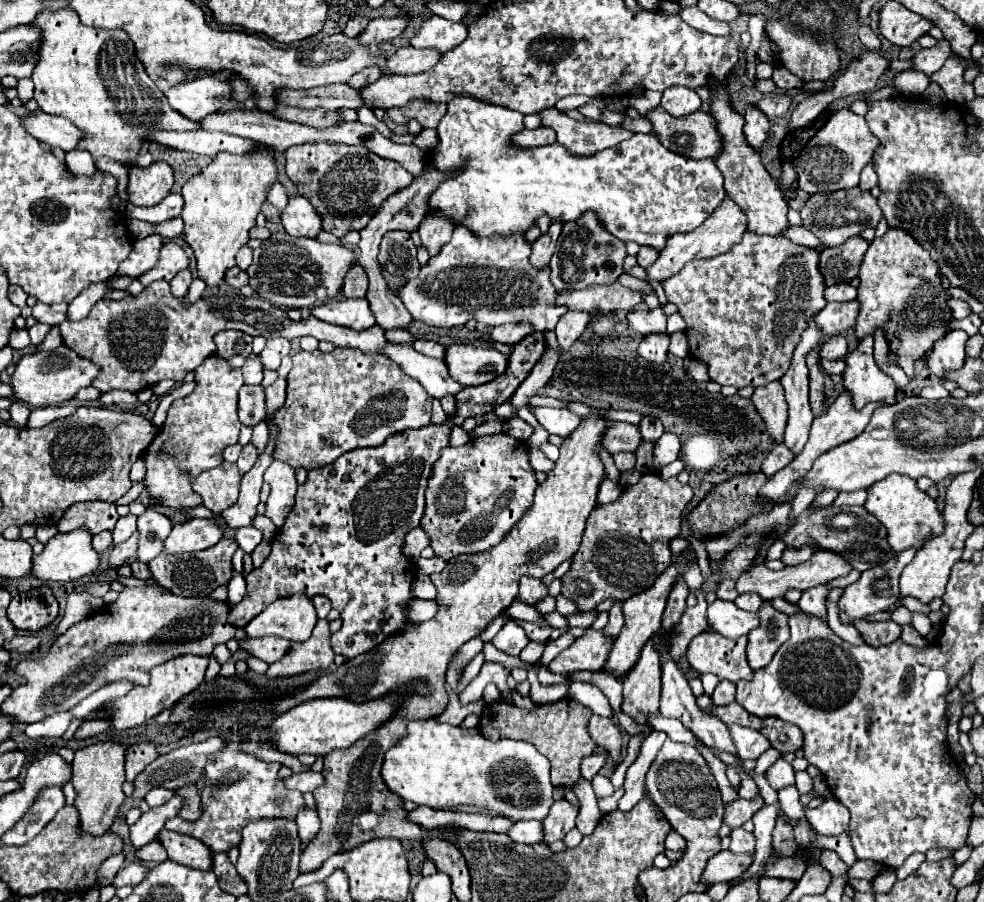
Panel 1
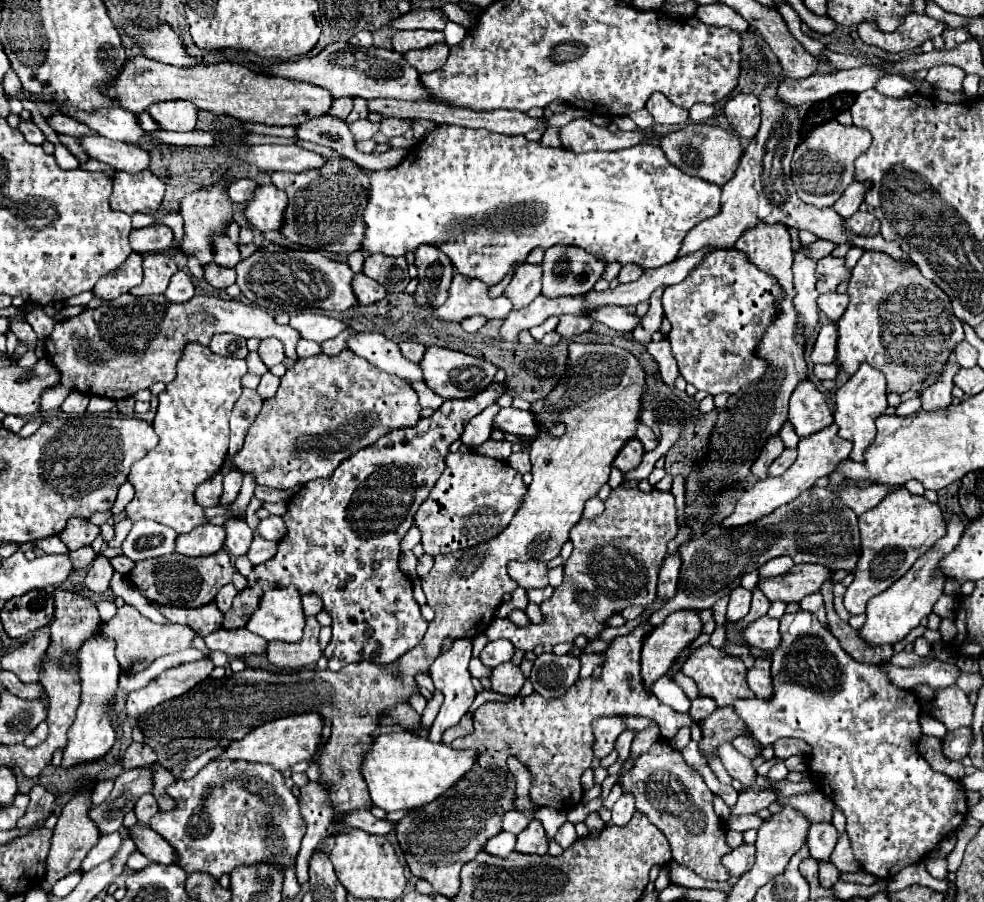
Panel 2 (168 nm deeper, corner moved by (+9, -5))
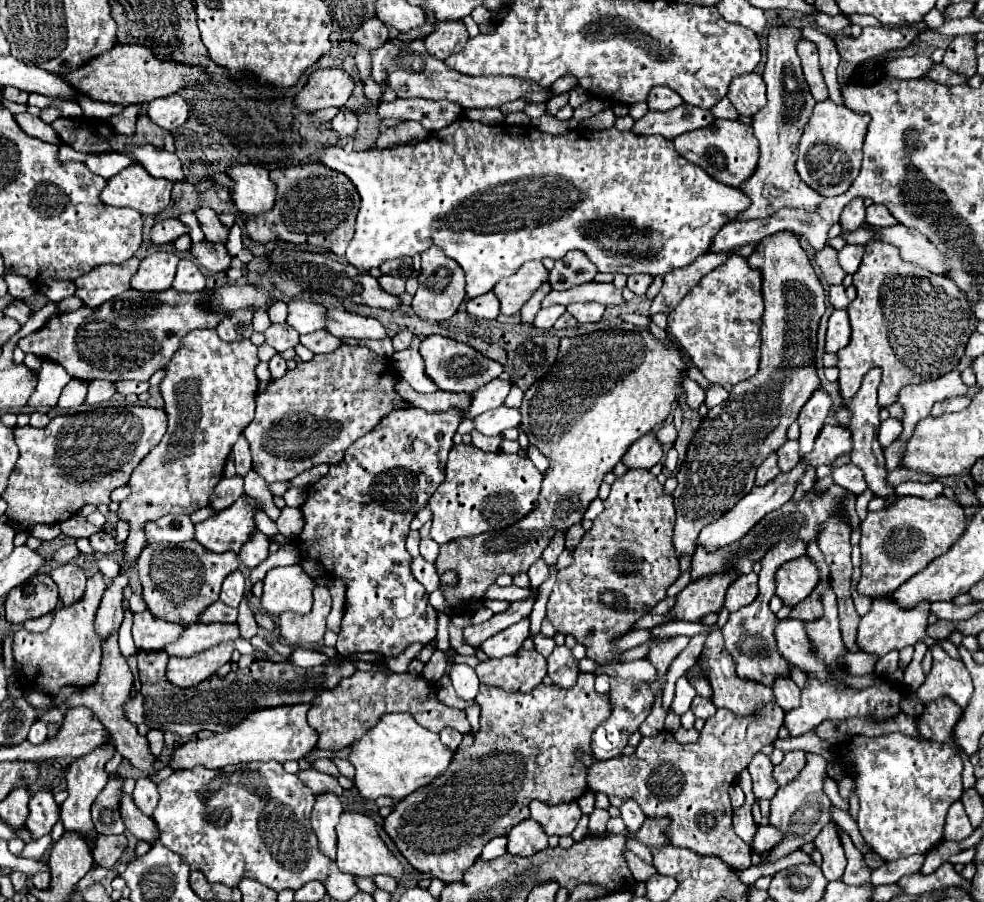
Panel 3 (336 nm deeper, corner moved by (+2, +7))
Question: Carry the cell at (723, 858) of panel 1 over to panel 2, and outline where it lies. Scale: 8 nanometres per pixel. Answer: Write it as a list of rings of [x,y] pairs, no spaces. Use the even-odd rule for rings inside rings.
[[[743,844],[723,858],[723,866],[735,878],[739,878],[743,872],[747,872],[747,868],[751,868],[753,862],[755,862],[755,846],[751,846],[751,844]]]

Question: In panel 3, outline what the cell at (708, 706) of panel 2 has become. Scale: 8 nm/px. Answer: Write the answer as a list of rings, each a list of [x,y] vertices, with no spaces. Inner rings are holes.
[[[696,696],[692,700],[692,708],[690,710],[696,714],[696,718],[704,718],[706,720],[706,718],[710,718],[716,712],[716,706],[714,706],[714,702],[710,698]]]

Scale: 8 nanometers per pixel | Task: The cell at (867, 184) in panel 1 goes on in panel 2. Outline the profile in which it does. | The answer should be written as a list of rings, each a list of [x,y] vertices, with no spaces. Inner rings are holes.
[[[853,182],[853,184],[843,192],[843,198],[839,198],[839,200],[833,204],[833,210],[835,210],[841,218],[851,218],[851,216],[859,210],[859,206],[861,206],[861,202],[863,202],[863,194],[865,194],[863,188],[867,188],[867,184]]]

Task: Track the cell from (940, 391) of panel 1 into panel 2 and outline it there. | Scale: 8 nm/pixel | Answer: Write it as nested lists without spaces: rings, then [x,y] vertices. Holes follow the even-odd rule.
[[[911,398],[911,400],[905,400],[897,410],[895,410],[895,414],[897,416],[911,416],[911,414],[915,414],[915,412],[919,412],[921,410],[921,400],[919,398]]]

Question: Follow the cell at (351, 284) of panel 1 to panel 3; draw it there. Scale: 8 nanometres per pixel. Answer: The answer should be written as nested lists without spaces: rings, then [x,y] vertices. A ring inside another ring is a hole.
[[[380,276],[378,278],[378,284],[380,284],[380,288],[384,290],[384,292],[388,292],[388,294],[392,294],[392,296],[398,296],[398,294],[402,294],[404,292],[404,280],[402,278],[398,278],[398,276]]]

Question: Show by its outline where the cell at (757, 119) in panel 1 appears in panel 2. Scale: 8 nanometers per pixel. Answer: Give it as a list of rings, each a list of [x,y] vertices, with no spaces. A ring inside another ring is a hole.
[[[737,94],[729,98],[723,106],[723,114],[731,128],[743,136],[753,138],[759,128],[759,100],[755,94]]]

